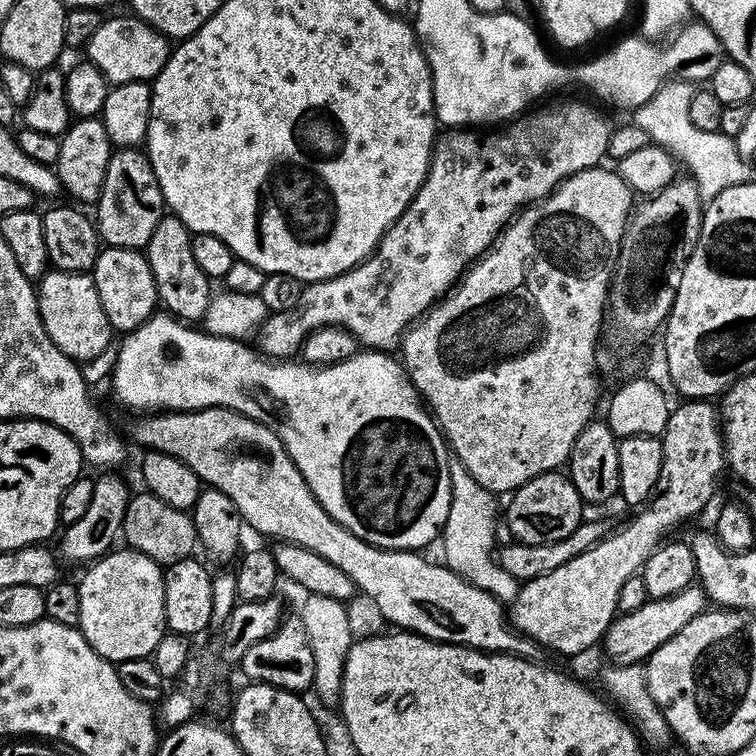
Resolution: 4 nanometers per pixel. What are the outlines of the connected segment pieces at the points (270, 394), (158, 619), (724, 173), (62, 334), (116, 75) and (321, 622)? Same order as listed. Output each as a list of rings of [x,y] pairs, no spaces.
[[[171,314],[151,316],[142,326],[127,333],[123,337],[120,349],[116,352],[116,365],[112,368],[112,392],[116,400],[124,408],[133,408],[136,414],[155,414],[157,412],[197,412],[200,408],[233,408],[243,416],[249,416],[259,424],[265,424],[276,433],[276,437],[284,444],[284,449],[298,466],[302,478],[310,486],[312,493],[318,498],[320,505],[346,530],[350,530],[367,544],[376,548],[399,548],[401,550],[424,550],[432,539],[439,537],[444,531],[444,523],[450,514],[452,487],[450,486],[450,470],[448,461],[450,449],[429,409],[422,403],[422,397],[416,391],[403,363],[395,360],[395,355],[375,350],[360,350],[356,355],[346,358],[337,364],[313,366],[303,362],[289,362],[284,358],[269,358],[257,350],[251,343],[243,340],[231,340],[225,336],[212,336],[196,326],[189,326]]]
[[[127,546],[121,549],[101,556],[78,580],[82,602],[80,632],[99,656],[113,662],[151,657],[166,631],[164,568],[146,558],[146,554],[133,552]]]
[[[677,83],[677,88],[665,86],[659,88],[640,108],[635,109],[634,123],[646,130],[649,141],[659,148],[671,152],[681,165],[689,168],[691,179],[696,181],[701,201],[707,202],[722,194],[730,186],[749,183],[753,179],[749,161],[738,154],[733,137],[718,132],[703,132],[690,122],[690,98],[694,98],[697,89],[691,83]]]
[[[49,270],[38,281],[36,301],[46,326],[46,334],[50,334],[54,346],[58,346],[62,354],[71,360],[85,362],[98,359],[107,350],[108,343],[114,337],[114,330],[106,318],[106,310],[102,310],[102,302],[98,302],[98,290],[91,275]]]
[[[135,14],[128,16],[112,16],[101,19],[98,30],[94,30],[86,45],[87,63],[98,66],[108,79],[109,85],[115,86],[126,82],[151,82],[166,66],[168,55],[172,53],[173,45],[167,36],[146,22],[142,22]]]
[[[308,594],[303,598],[304,605],[298,609],[298,615],[302,626],[306,626],[306,639],[310,641],[310,651],[314,653],[312,688],[322,703],[335,705],[340,699],[348,651],[354,643],[352,620],[348,617],[349,605],[343,600],[326,598],[322,594]]]

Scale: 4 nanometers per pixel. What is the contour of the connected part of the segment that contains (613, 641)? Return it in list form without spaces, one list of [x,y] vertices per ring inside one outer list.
[[[699,586],[683,588],[678,594],[658,598],[649,598],[638,610],[617,615],[608,627],[608,633],[604,635],[602,649],[608,656],[613,656],[613,661],[621,665],[638,664],[643,665],[649,656],[662,646],[662,642],[670,642],[686,622],[698,618],[706,611],[706,597]]]

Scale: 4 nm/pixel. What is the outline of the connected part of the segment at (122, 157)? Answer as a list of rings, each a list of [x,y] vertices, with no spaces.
[[[116,148],[110,158],[110,166],[106,166],[102,194],[94,205],[94,223],[100,229],[101,241],[110,248],[147,249],[150,237],[165,214],[162,190],[158,186],[158,178],[154,178],[147,151]]]

